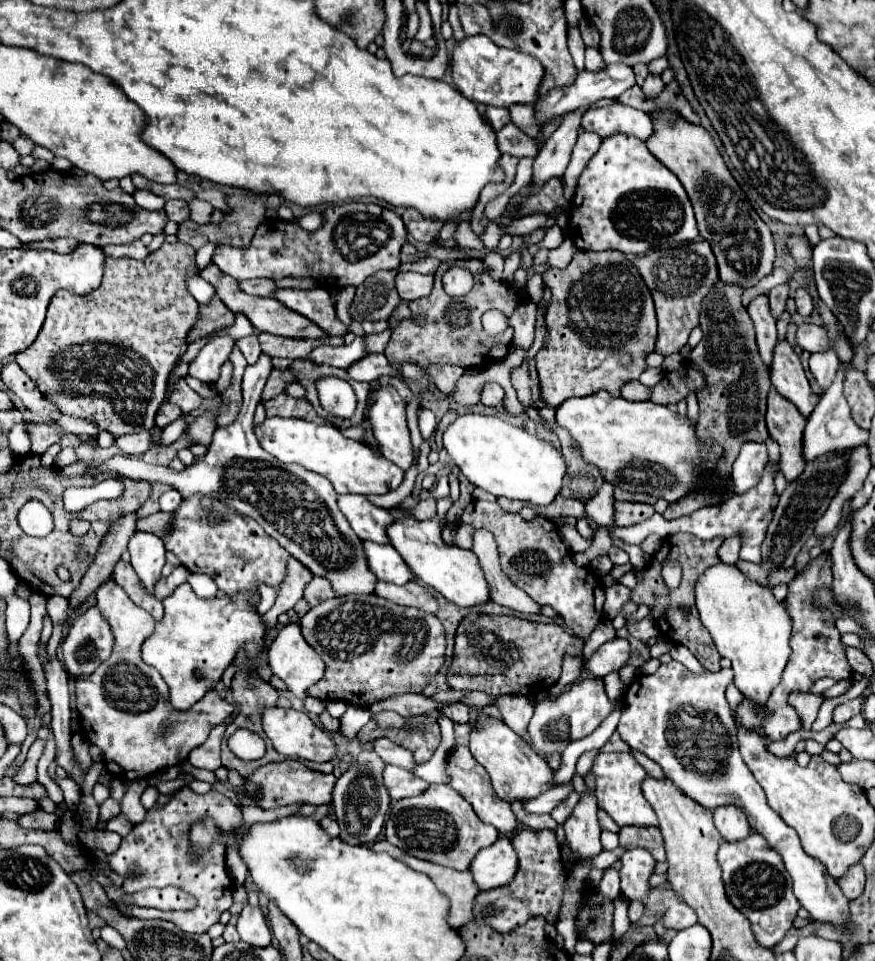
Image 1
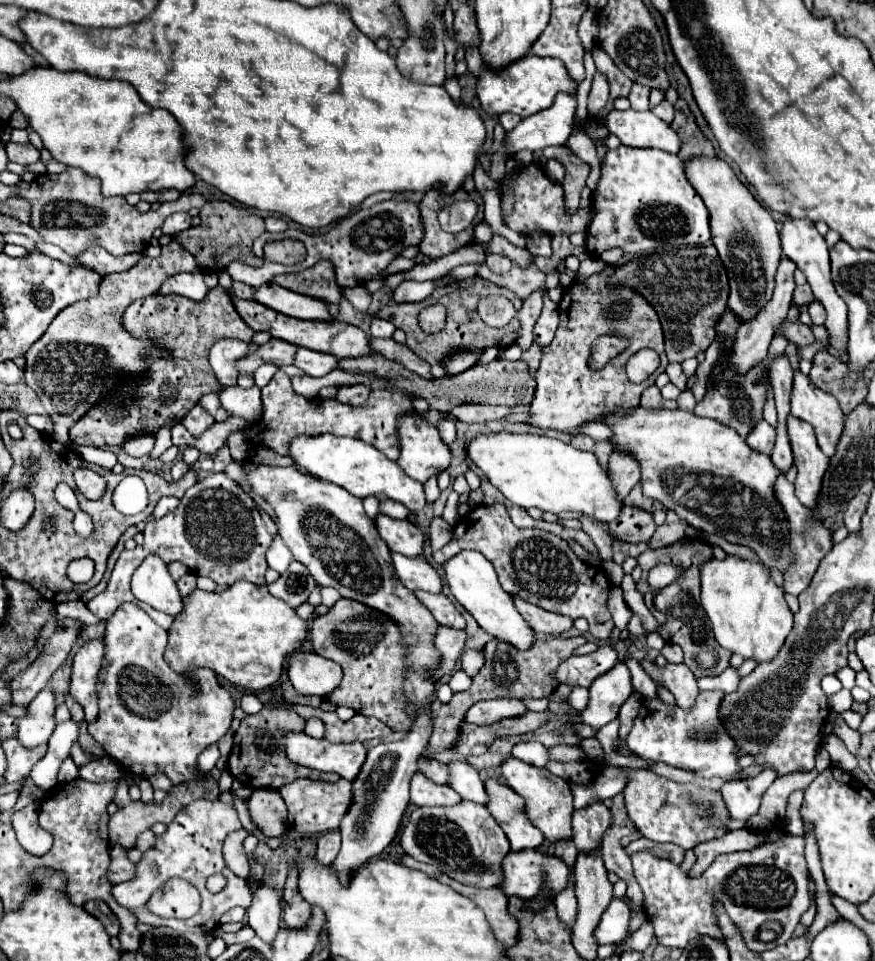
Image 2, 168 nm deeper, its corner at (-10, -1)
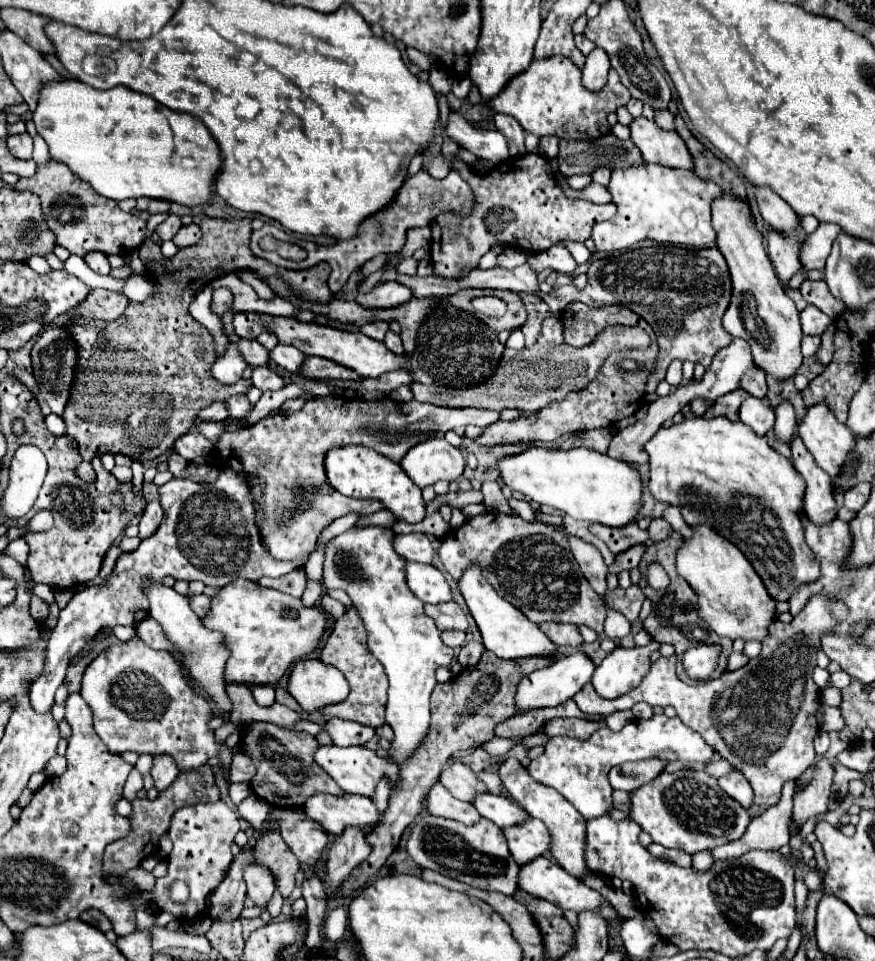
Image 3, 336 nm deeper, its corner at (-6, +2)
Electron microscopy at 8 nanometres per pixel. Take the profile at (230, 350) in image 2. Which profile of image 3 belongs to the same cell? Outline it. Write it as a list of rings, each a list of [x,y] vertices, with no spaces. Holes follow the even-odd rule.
[[[230,342],[228,350],[222,358],[218,358],[212,366],[212,376],[220,382],[220,384],[234,384],[242,378],[242,372],[246,368],[246,362],[242,360],[240,352],[236,350],[236,344]]]

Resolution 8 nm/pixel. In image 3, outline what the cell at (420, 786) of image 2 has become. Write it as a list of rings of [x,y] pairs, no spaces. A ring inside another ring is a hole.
[[[436,782],[432,786],[432,790],[426,798],[426,808],[434,816],[442,816],[442,818],[448,818],[448,820],[458,820],[466,826],[476,824],[482,818],[472,804],[454,798],[440,782]]]

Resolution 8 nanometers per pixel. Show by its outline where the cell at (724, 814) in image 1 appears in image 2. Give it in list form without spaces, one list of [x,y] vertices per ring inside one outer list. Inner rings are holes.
[[[764,769],[760,775],[756,775],[752,779],[724,783],[720,793],[722,793],[722,799],[730,813],[730,819],[748,821],[758,811],[762,793],[774,783],[776,777],[778,775],[774,769]]]

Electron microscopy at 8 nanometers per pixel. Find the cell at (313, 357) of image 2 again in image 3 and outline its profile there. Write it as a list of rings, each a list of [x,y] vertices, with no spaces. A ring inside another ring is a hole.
[[[278,344],[276,348],[270,350],[270,360],[272,360],[276,366],[280,366],[280,368],[292,372],[292,374],[298,372],[298,368],[302,366],[302,360],[304,360],[304,358],[306,358],[306,354],[298,352],[298,348],[294,348],[294,346]]]

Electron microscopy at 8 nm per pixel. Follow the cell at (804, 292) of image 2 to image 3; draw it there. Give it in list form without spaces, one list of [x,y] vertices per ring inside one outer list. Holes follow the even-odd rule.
[[[806,280],[806,282],[800,286],[800,292],[802,292],[802,296],[804,296],[804,300],[806,300],[808,304],[818,306],[818,308],[820,308],[822,312],[826,312],[830,318],[838,318],[838,316],[842,314],[842,310],[844,310],[844,306],[840,304],[840,300],[836,300],[836,298],[830,294],[830,290],[828,290],[828,286],[826,286],[824,280],[820,280],[820,282]]]

